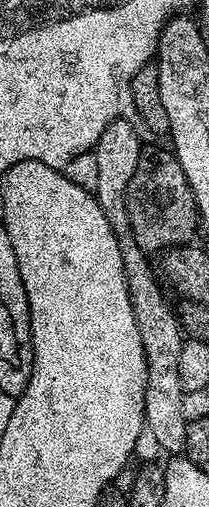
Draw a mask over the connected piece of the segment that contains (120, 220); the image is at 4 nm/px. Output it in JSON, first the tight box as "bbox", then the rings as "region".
{"bbox":[94,118,189,454],"region":[[[121,118],[110,122],[110,126],[106,126],[106,130],[102,130],[102,138],[98,138],[94,149],[98,160],[98,186],[94,195],[108,217],[115,237],[118,238],[119,250],[124,255],[128,292],[132,295],[138,330],[142,336],[142,350],[148,367],[144,423],[154,433],[154,438],[158,438],[161,453],[180,454],[184,452],[189,422],[186,414],[182,412],[185,390],[182,386],[182,374],[178,374],[178,358],[182,358],[184,340],[180,330],[180,321],[174,308],[168,305],[168,300],[162,293],[155,292],[148,285],[148,280],[153,278],[154,272],[148,262],[148,254],[141,250],[134,237],[132,224],[130,224],[126,210],[126,190],[136,166],[138,166],[142,147],[140,136],[130,121],[131,119]]]}

